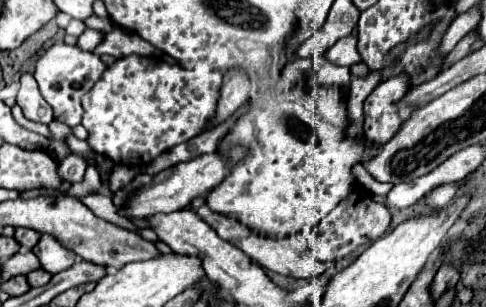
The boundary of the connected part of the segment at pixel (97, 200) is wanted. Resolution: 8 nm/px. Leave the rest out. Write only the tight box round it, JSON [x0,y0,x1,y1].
[80,193,138,230]

